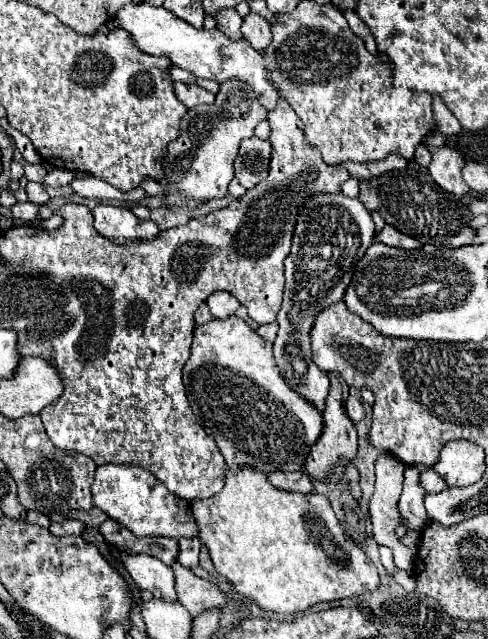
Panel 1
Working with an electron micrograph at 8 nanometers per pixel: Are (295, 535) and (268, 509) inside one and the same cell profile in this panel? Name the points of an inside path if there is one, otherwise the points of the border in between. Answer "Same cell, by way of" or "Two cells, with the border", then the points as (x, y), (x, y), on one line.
Same cell, by way of (283, 521)

